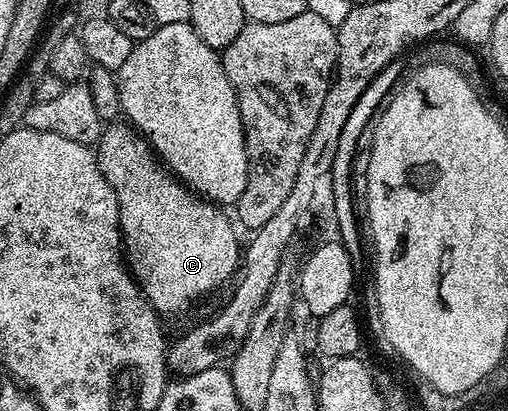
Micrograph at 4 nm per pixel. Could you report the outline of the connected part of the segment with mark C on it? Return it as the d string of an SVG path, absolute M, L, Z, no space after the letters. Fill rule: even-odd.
M126 122L103 127L96 155L108 186L116 194L125 263L155 312L182 312L239 271L240 240L238 244L235 221L167 171L141 132Z

